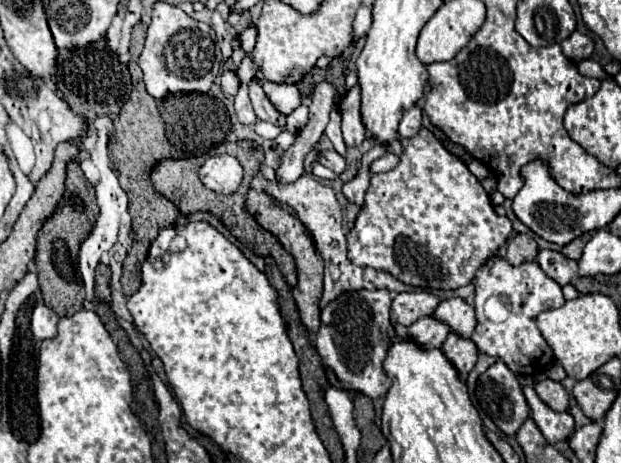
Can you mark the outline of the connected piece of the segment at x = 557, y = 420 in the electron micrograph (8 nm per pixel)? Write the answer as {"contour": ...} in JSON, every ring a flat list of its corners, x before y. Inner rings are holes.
{"contour":[[530,384,522,386,522,392,524,392,526,400,528,400,528,406,532,410,534,422,538,424,540,432,544,434,544,438,550,444,556,444,558,440,566,440,572,434,574,420,572,420,572,416,568,412,554,412,554,410,550,410,550,406,546,406,538,398,534,386,530,386]]}

